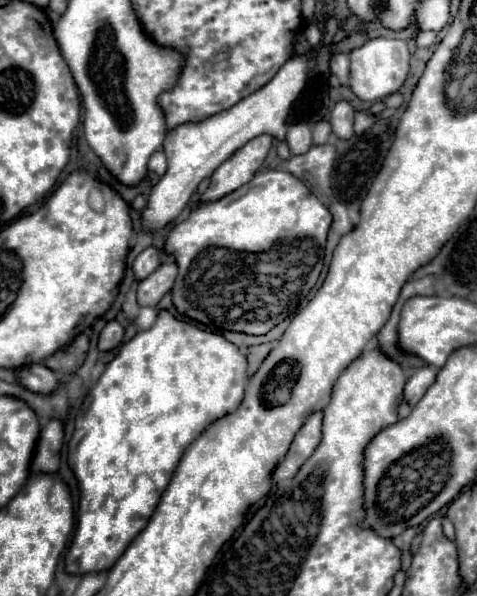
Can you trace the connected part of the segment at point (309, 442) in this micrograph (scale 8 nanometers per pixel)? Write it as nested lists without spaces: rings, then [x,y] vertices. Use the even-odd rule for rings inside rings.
[[[316,411],[300,427],[298,435],[294,437],[286,453],[286,459],[282,459],[282,463],[278,463],[278,467],[274,469],[272,479],[276,481],[292,479],[298,473],[298,469],[302,467],[302,463],[314,453],[320,439],[322,439],[322,411]]]

